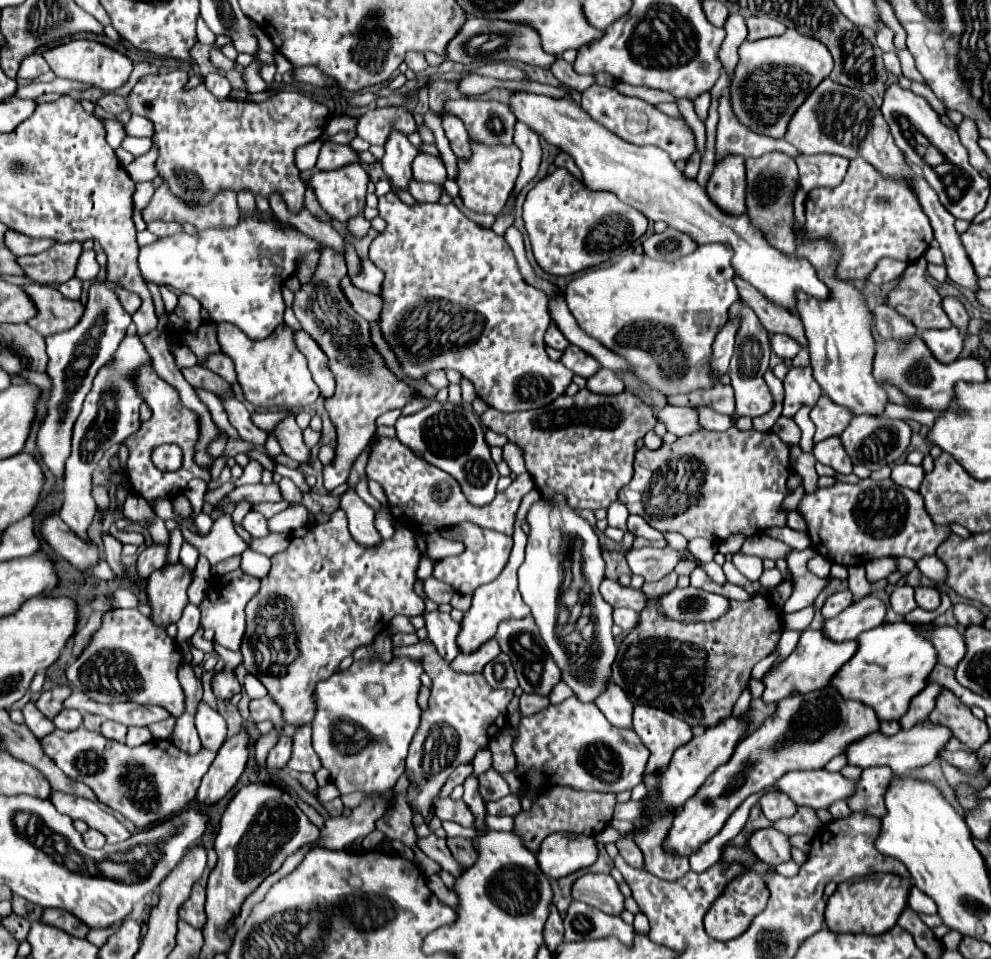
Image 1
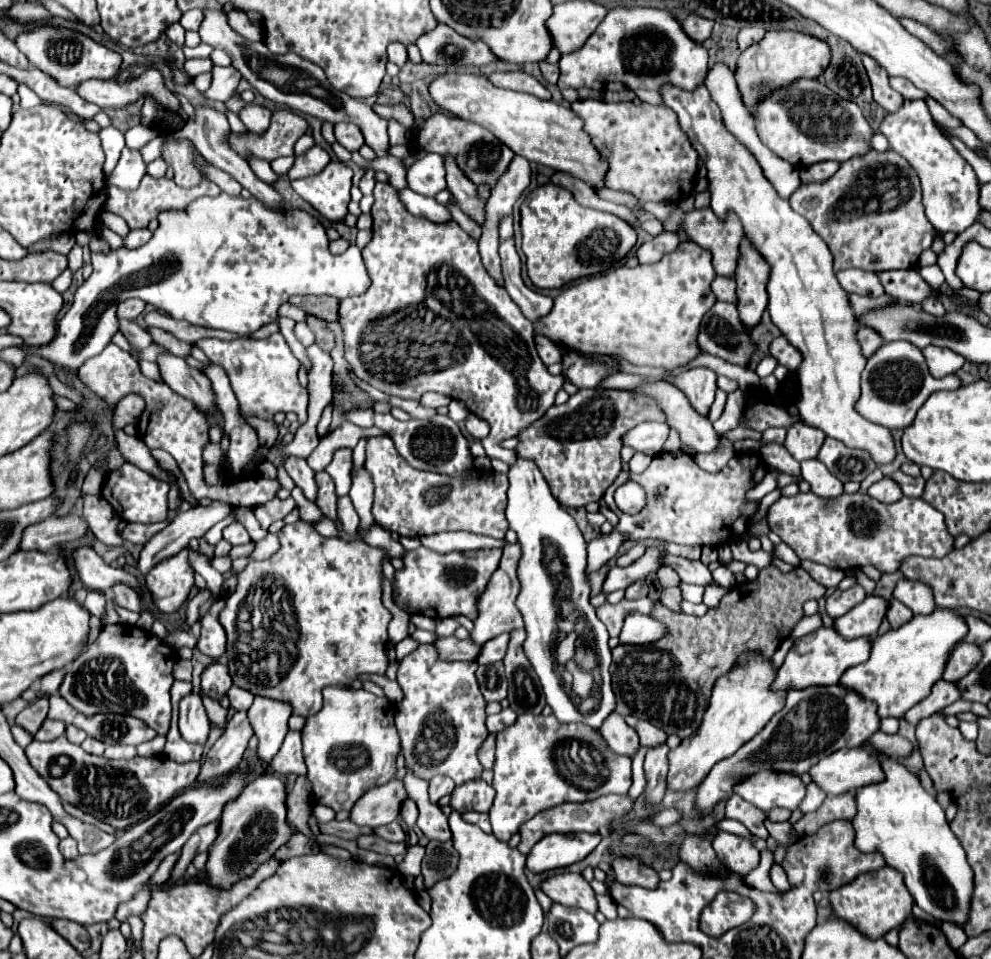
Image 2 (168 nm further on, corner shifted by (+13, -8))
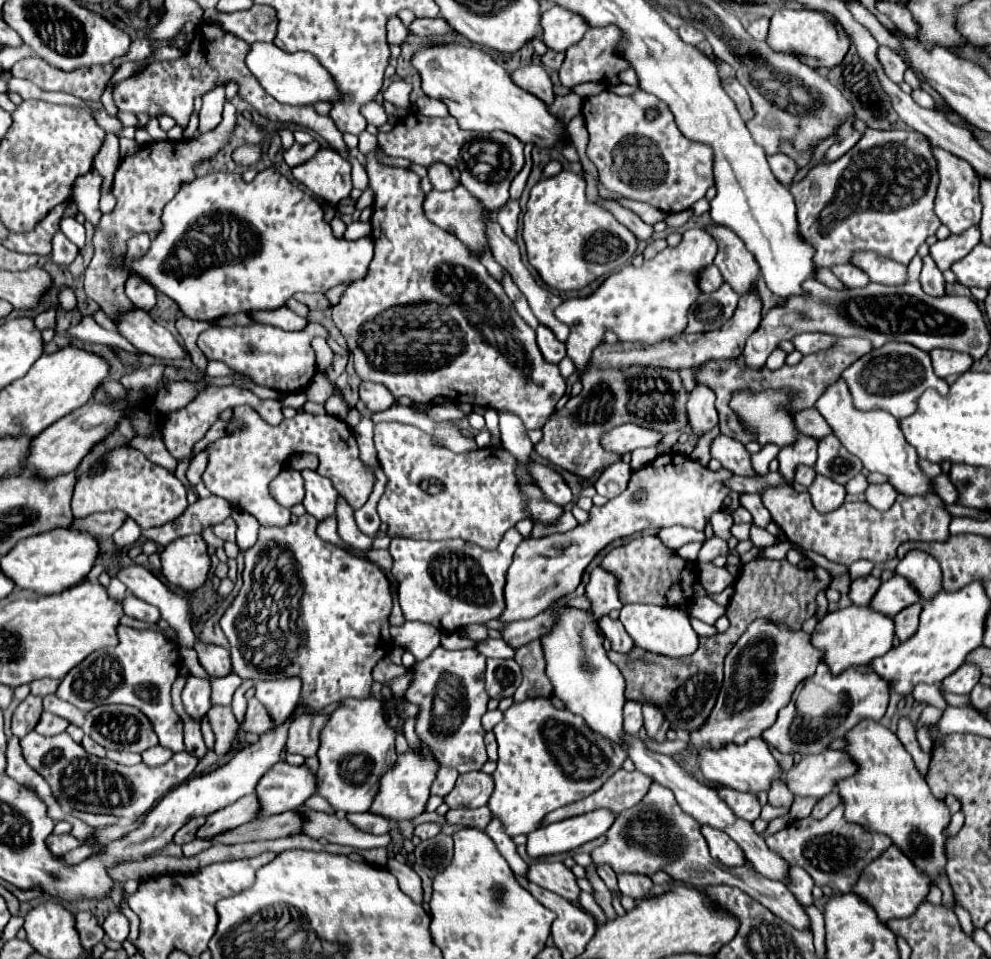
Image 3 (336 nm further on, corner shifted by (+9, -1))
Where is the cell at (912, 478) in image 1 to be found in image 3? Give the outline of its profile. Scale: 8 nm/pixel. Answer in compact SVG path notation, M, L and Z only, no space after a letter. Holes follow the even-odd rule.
M879 483L879 485L869 485L865 491L865 499L869 505L873 505L879 511L887 511L895 503L897 491L893 491L891 483Z

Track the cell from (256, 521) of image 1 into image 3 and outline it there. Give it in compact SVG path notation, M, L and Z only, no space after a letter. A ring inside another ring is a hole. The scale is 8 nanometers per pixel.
M229 517L229 519L225 519L223 523L219 523L219 525L213 525L213 533L217 535L217 537L221 537L223 541L235 541L235 531L237 531L237 523Z

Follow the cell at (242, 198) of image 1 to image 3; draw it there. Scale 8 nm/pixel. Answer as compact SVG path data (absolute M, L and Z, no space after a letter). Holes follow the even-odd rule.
M203 21L195 29L195 39L193 39L189 51L181 59L155 61L145 71L137 73L133 77L121 79L119 83L113 85L113 101L115 101L119 111L147 113L147 115L155 115L155 117L171 115L181 129L187 129L189 117L193 113L193 99L197 95L207 93L215 85L225 85L227 81L233 79L239 83L239 95L245 101L249 101L263 117L269 117L273 121L283 121L283 123L297 123L297 125L303 125L307 129L313 129L331 145L331 149L335 149L337 153L345 153L347 147L343 141L343 133L335 127L331 117L323 117L323 115L315 113L315 109L311 105L307 105L307 107L281 105L271 95L267 95L265 89L259 87L257 79L245 67L247 51L249 51L249 45L243 39L227 33L219 25Z

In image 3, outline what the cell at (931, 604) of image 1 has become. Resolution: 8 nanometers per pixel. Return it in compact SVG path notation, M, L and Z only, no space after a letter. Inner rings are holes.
M909 551L897 565L897 575L911 581L923 601L933 599L941 591L941 567L923 551Z

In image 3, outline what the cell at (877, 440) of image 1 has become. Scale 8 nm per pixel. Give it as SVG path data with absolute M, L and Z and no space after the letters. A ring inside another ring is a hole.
M827 435L819 441L819 457L815 471L845 485L849 479L861 473L861 459L849 453L835 435Z

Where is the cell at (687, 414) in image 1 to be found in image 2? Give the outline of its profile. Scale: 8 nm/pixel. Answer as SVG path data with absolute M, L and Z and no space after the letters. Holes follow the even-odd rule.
M643 422L629 430L623 436L623 446L629 446L637 452L653 452L659 454L663 450L665 438L669 436L669 426L661 422Z

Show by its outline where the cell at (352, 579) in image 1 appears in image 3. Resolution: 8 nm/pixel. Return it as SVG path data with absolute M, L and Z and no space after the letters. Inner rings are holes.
M309 513L301 515L297 519L297 523L289 523L287 527L261 527L259 529L259 541L245 553L245 569L243 569L243 585L239 589L239 593L235 595L233 603L229 605L229 609L223 613L221 617L221 629L229 639L229 651L231 651L231 663L233 663L233 671L241 677L241 679L255 679L255 681L267 681L267 679L285 679L285 677L299 677L303 681L303 691L301 691L301 703L315 707L315 709L323 709L331 703L337 703L339 699L345 697L365 697L371 691L371 669L377 665L377 661L381 661L393 645L391 633L389 633L389 615L391 615L391 593L389 593L389 581L387 577L371 563L353 557L351 553L347 553L345 549L333 545L333 543L325 543L317 533L317 519L313 519Z

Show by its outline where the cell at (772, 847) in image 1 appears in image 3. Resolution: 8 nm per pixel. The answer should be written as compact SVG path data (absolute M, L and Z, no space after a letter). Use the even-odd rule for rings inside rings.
M703 825L701 827L701 833L707 839L707 845L711 849L713 859L717 859L717 861L721 861L723 865L729 865L729 867L747 865L745 853L741 851L741 847L729 835L725 835L723 831L713 829L709 825Z

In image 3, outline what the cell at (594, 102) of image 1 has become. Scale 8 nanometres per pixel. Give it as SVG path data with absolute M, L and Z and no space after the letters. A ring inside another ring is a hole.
M637 89L629 97L619 97L611 91L603 91L599 95L591 95L583 99L583 117L585 127L589 131L589 143L587 143L587 157L595 163L599 171L601 183L627 199L645 201L665 213L677 213L689 209L697 199L705 197L705 191L713 185L713 151L711 147L703 143L693 143L677 131L677 125L673 123L673 115L669 115L669 107L661 103L655 95L649 95L647 91ZM657 107L659 117L653 121L645 119L645 109Z

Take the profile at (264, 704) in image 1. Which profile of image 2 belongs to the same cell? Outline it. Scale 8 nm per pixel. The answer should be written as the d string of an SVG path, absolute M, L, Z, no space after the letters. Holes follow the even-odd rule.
M255 698L253 706L249 708L249 720L259 738L257 754L265 762L271 762L281 742L289 730L287 720L291 716L291 706L281 700L273 698Z

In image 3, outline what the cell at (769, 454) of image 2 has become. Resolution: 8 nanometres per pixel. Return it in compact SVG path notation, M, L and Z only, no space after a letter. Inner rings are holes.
M799 465L799 467L795 469L795 483L801 483L801 485L809 487L809 485L813 483L815 475L817 475L817 473L813 471L813 467L807 467L807 465Z

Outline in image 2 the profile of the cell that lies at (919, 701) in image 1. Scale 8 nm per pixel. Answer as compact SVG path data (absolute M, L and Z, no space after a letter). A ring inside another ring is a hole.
M941 680L937 682L937 686L933 686L931 694L921 700L919 704L915 704L907 714L905 718L911 722L911 724L917 724L921 718L927 718L931 714L935 714L937 710L943 710L945 706L957 702L961 698L961 692L957 688L957 682L947 682L947 680Z

